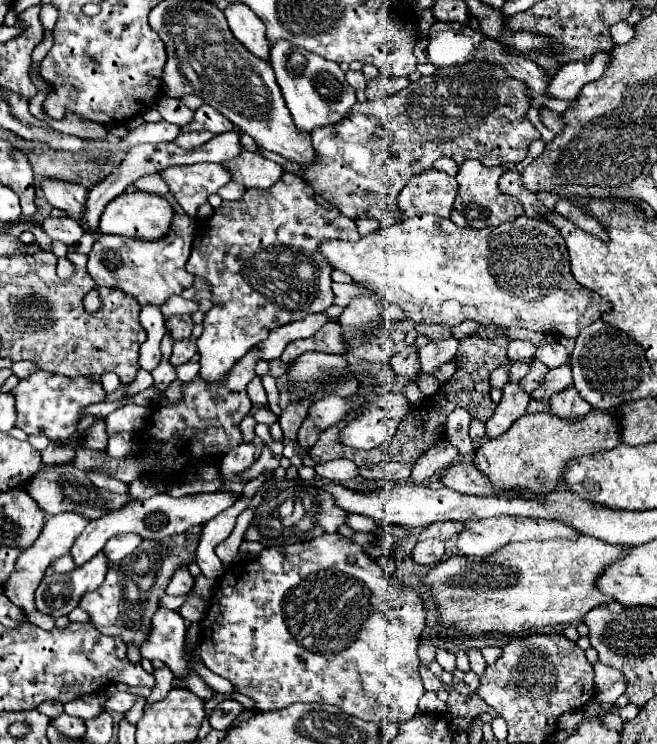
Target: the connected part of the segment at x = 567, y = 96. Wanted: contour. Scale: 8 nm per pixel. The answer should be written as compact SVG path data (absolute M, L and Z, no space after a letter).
M600 54L600 56L594 56L592 60L580 60L580 62L564 64L554 74L554 78L550 80L544 94L548 98L574 102L584 84L588 84L588 82L592 82L604 74L608 60L610 60L610 54Z

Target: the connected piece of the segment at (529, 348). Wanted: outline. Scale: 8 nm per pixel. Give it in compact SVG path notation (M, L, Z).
M512 340L508 344L508 358L512 362L516 362L516 360L522 360L522 362L530 360L534 354L536 354L536 346L530 344L528 340Z

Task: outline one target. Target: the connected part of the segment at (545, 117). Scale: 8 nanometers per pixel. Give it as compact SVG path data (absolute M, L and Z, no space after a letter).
M542 110L542 112L540 112L540 118L542 118L542 122L555 134L559 134L564 128L562 117L560 114L556 114L556 112Z

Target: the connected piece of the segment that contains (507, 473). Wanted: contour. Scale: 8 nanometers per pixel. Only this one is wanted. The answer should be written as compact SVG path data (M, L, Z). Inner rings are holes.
M548 410L520 416L508 432L504 432L494 440L486 440L480 448L476 448L474 466L492 482L496 490L508 492L518 488L518 490L528 490L532 494L548 494L560 486L562 470L570 460L576 460L584 454L590 456L600 450L612 450L614 446L620 444L620 430L614 410L590 410L590 414L584 416L584 420L574 420L572 424L568 424L568 420L554 420L554 418L556 416L552 416Z

